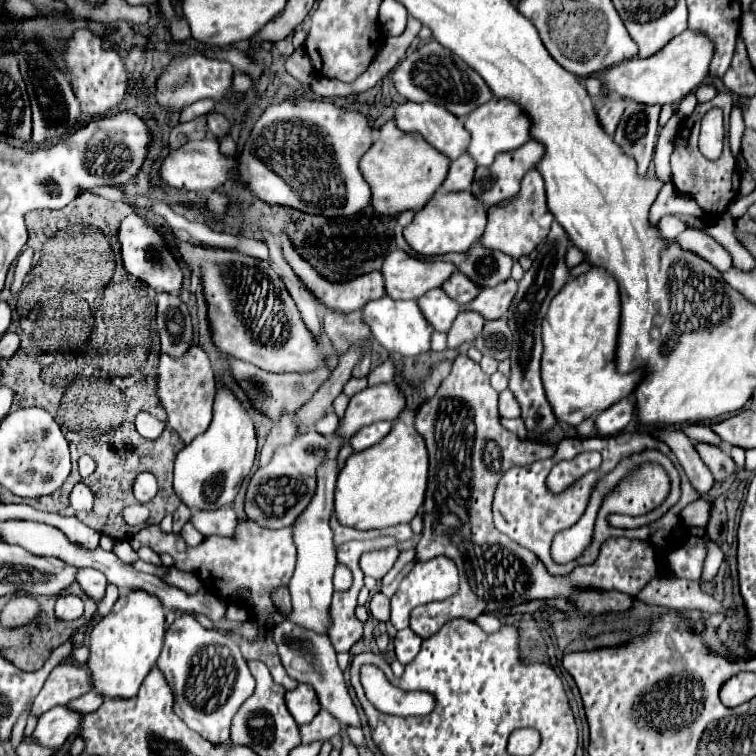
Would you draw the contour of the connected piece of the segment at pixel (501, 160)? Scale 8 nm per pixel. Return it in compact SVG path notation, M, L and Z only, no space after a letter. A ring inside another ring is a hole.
M529 140L529 144L523 144L513 152L499 154L495 156L495 162L491 166L477 168L471 192L485 206L513 198L519 192L519 184L525 172L535 168L541 158L543 144L539 144L537 140Z

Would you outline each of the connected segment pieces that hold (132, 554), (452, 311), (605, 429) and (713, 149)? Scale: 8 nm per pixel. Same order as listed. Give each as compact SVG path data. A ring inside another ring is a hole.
M117 540L115 542L115 554L125 562L125 564L131 564L137 560L137 552L129 546L127 540Z
M441 288L427 292L417 302L425 318L439 332L447 332L447 328L451 328L451 324L455 322L455 316L461 312L461 306L455 300L451 300L451 296L447 296L447 292L443 292Z
M631 396L615 402L611 408L603 410L601 414L597 414L597 418L595 418L595 432L599 436L619 434L631 422L633 412L635 412L635 404L633 404Z
M711 110L701 124L701 138L699 148L707 158L719 158L719 152L723 150L723 114L717 110Z

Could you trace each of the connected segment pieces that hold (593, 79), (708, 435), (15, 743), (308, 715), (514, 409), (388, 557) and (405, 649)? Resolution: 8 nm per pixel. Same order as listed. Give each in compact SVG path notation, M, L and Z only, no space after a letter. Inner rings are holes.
M589 76L589 78L585 78L583 82L585 82L587 92L589 92L593 98L599 98L599 96L601 96L601 92L603 92L603 84L601 84L601 80L599 80L597 76Z
M693 424L685 428L685 434L693 440L693 442L707 442L707 444L721 444L719 436L707 426L707 424Z
M21 714L12 730L12 746L13 749L16 750L16 748L20 745L22 742L22 736L24 733L24 728L27 724L27 719L29 717L29 714Z
M299 684L295 690L289 690L285 694L285 702L287 702L287 708L289 708L291 716L295 718L295 722L299 726L311 722L321 708L319 700L315 696L315 690L307 684Z
M503 390L499 394L499 414L503 418L519 418L521 410L519 410L519 404L517 404L515 396L511 394L511 390Z
M387 548L387 550L381 550L381 552L369 552L369 554L361 556L359 566L361 566L365 576L381 580L393 568L397 556L399 556L397 548Z
M405 628L405 630L397 632L395 654L397 654L397 660L403 666L407 666L419 654L419 648L421 648L421 638L411 628Z

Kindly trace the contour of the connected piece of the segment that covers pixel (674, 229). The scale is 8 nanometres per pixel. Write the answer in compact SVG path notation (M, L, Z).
M665 215L659 221L657 228L659 234L665 239L673 239L680 233L687 229L687 225L684 222L680 222L675 215Z

